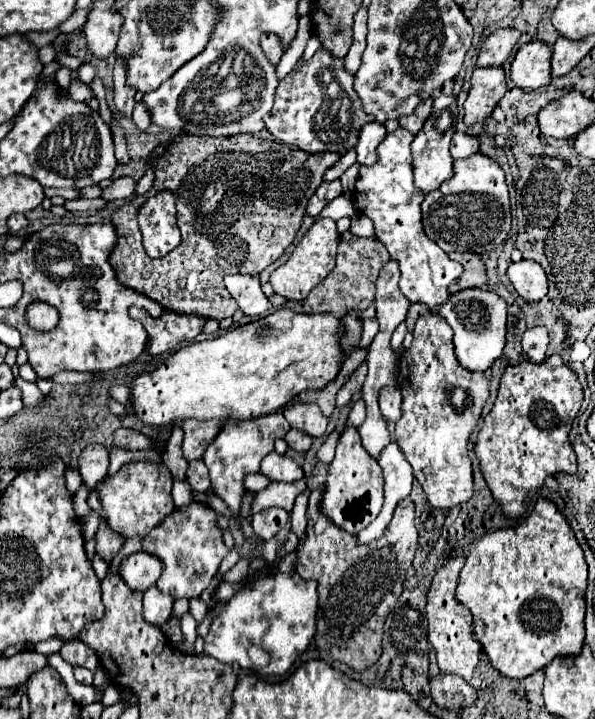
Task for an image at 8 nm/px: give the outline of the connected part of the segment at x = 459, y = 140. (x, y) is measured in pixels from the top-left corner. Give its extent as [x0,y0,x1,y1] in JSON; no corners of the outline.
[451,131,479,159]

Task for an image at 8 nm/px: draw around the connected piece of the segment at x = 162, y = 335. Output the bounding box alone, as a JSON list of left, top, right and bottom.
[135,309,205,355]

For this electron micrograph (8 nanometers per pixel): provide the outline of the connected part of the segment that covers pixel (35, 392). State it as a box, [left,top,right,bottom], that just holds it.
[15,377,45,407]

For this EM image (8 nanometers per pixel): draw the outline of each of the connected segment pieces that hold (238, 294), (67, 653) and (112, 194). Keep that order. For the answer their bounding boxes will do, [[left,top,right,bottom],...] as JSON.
[[225,275,271,315],[63,639,99,671],[103,177,137,201]]

